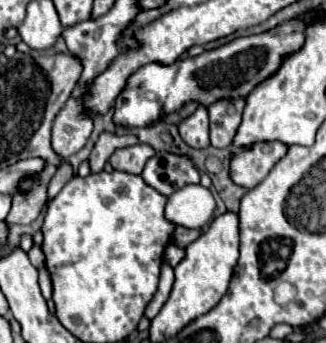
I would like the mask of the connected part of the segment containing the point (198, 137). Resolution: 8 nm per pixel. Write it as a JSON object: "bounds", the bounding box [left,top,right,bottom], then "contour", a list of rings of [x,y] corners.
{"bounds":[179,107,209,149],"contour":[[[197,107],[197,111],[179,123],[179,133],[189,147],[205,149],[209,147],[209,117],[205,107]]]}

